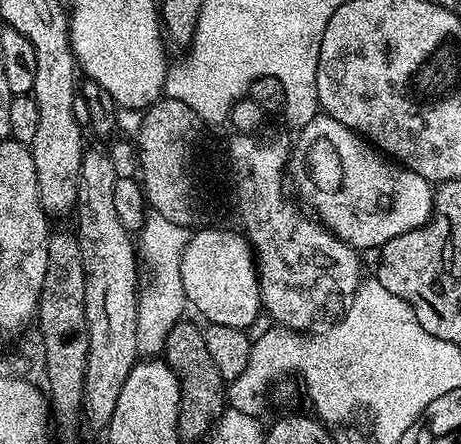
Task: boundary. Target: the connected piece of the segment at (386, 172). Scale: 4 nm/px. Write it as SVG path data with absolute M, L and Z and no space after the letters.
M319 112L315 118L308 120L308 124L301 127L301 129L297 131L297 134L298 143L296 143L295 146L292 146L292 153L288 163L288 174L292 179L293 189L294 186L298 189L299 195L297 194L297 197L313 211L318 221L321 222L323 226L327 226L337 238L344 240L349 246L353 246L355 250L359 252L365 252L365 250L377 251L382 243L387 242L388 240L396 240L396 236L404 236L404 232L412 232L430 220L430 215L434 213L435 191L435 187L431 182L424 176L412 172L406 166L391 160L387 155L379 152L369 141L367 141L367 139L363 138L362 135L358 134L352 128L340 124L340 120L332 120L332 116Z

